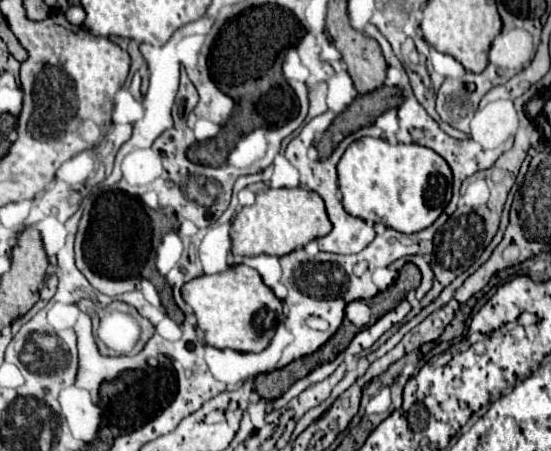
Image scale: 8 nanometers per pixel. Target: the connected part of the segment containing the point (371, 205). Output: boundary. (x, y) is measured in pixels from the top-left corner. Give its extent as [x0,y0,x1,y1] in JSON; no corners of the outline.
[336,138,452,234]

